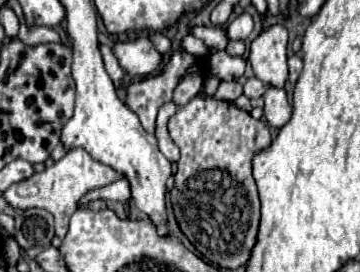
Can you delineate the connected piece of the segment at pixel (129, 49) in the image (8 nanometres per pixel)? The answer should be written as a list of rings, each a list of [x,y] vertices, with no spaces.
[[[139,37],[131,43],[117,43],[113,53],[119,65],[129,75],[139,75],[139,77],[147,77],[153,71],[157,71],[163,61],[161,53],[155,49],[149,37]]]

